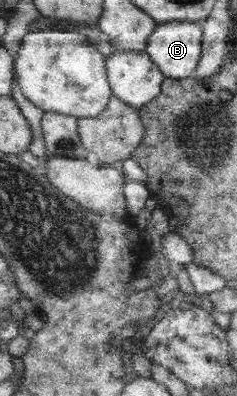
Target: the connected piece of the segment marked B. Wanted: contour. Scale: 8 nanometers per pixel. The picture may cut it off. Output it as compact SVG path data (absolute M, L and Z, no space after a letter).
M201 22L160 23L147 51L167 77L196 76L203 57L205 30Z

